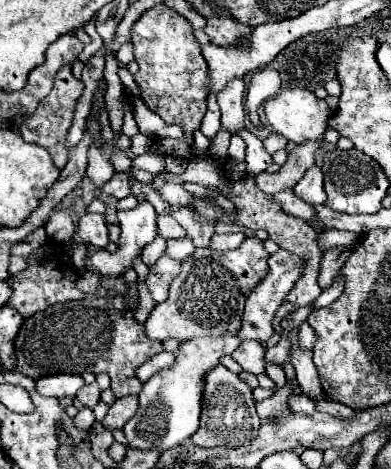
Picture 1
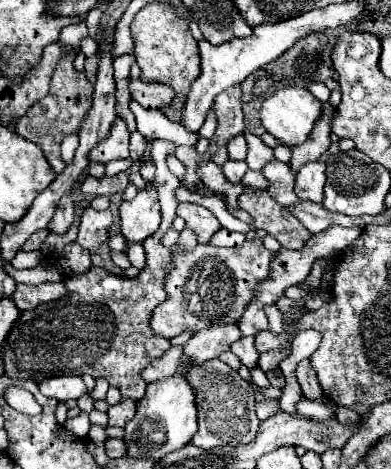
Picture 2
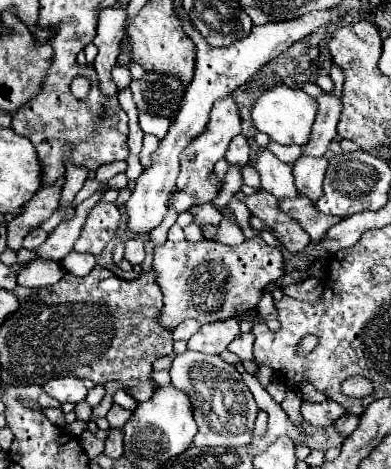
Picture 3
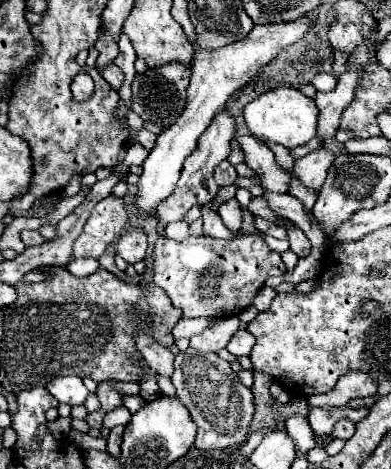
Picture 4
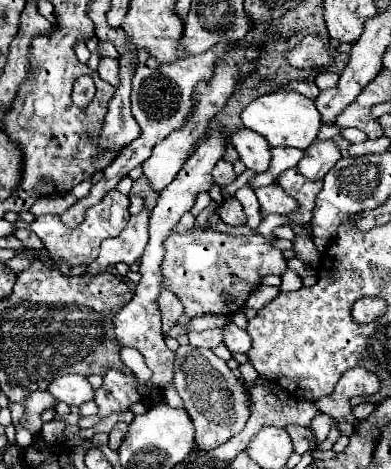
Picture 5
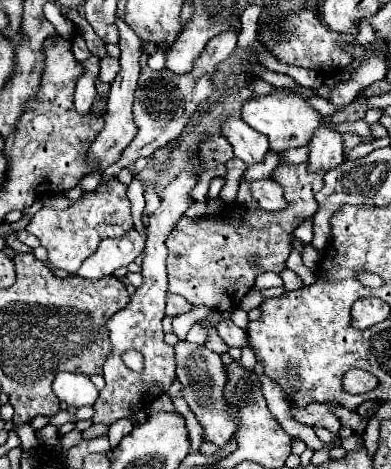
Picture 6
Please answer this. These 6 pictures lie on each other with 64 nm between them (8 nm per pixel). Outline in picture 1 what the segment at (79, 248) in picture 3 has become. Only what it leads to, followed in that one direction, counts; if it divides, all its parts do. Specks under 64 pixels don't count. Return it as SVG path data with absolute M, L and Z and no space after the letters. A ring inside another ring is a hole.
M86 212L86 214L78 220L76 236L78 236L84 244L88 244L88 246L106 248L110 240L108 240L108 226L106 226L104 214L90 214L90 212Z

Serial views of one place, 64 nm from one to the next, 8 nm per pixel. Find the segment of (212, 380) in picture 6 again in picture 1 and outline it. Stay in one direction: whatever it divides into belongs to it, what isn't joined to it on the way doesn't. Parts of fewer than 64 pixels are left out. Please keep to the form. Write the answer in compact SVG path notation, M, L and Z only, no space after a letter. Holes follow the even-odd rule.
M216 364L204 378L200 428L192 436L192 442L202 448L214 448L214 446L238 448L250 444L256 438L258 428L260 428L260 418L254 408L252 388L244 380L240 380L238 374L230 372L222 364Z

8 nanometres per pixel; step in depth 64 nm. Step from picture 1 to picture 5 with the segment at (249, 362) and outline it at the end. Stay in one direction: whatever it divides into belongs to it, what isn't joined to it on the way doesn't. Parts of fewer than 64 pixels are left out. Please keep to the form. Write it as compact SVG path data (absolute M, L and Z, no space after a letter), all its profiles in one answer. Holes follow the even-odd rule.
M226 324L222 328L222 336L224 336L224 344L230 352L242 352L246 354L250 350L250 336L246 330L240 330L236 324Z

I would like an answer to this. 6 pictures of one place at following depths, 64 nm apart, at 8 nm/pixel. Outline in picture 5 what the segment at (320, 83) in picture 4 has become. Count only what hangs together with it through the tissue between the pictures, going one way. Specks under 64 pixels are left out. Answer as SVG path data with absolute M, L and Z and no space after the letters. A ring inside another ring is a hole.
M326 71L317 75L315 79L315 84L321 91L323 91L336 86L339 78L340 76L338 74Z

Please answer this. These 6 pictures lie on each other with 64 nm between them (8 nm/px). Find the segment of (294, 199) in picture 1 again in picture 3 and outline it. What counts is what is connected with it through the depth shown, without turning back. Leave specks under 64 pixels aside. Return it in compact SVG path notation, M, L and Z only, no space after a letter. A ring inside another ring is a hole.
M268 148L256 152L254 168L262 178L262 188L276 198L294 198L298 196L296 186L294 186L294 176L292 176L292 166L284 164L278 160Z

